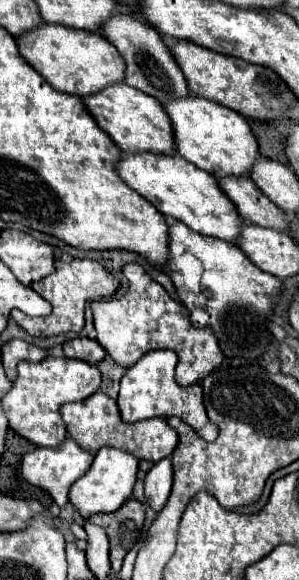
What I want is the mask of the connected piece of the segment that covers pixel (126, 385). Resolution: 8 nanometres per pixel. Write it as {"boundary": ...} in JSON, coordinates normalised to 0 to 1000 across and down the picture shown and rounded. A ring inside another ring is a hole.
{"boundary":[[[502,605],[488,609],[455,629],[421,636],[408,657],[401,657],[401,681],[395,681],[395,702],[401,716],[421,729],[455,729],[475,722],[508,719],[569,719],[589,716],[615,729],[629,729],[656,747],[669,747],[689,760],[716,760],[729,753],[729,736],[702,729],[682,695],[676,695],[676,667],[662,660],[629,667],[595,667],[582,653],[595,616],[582,605]]]}

